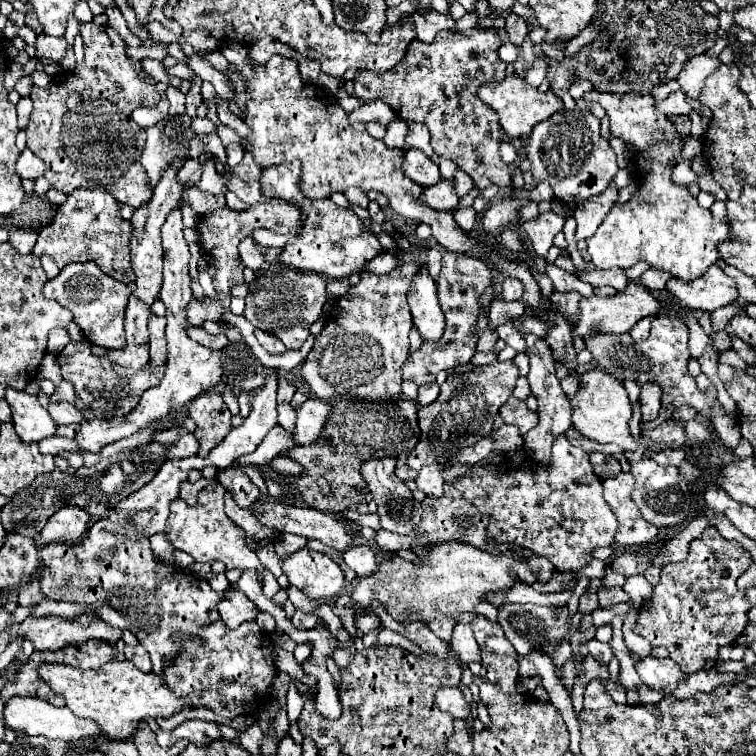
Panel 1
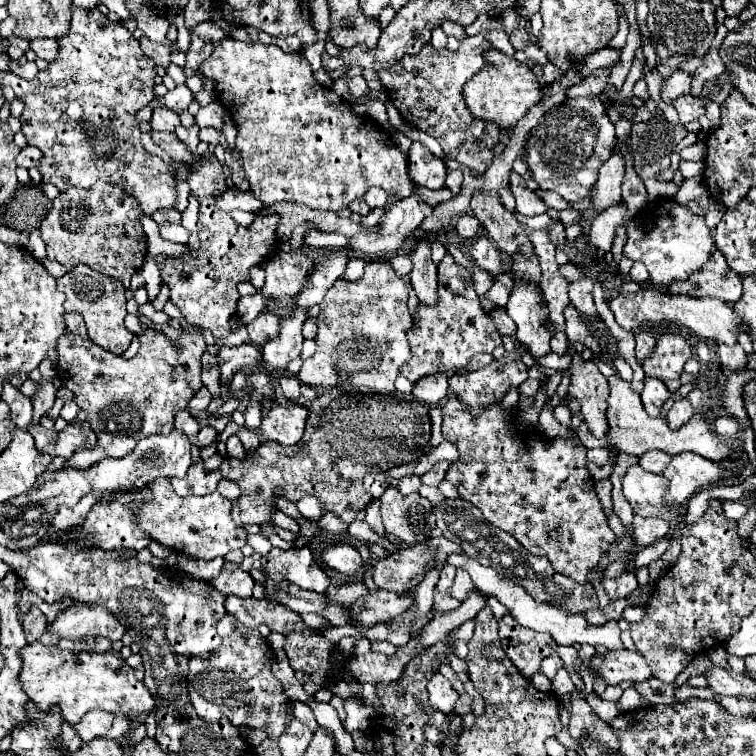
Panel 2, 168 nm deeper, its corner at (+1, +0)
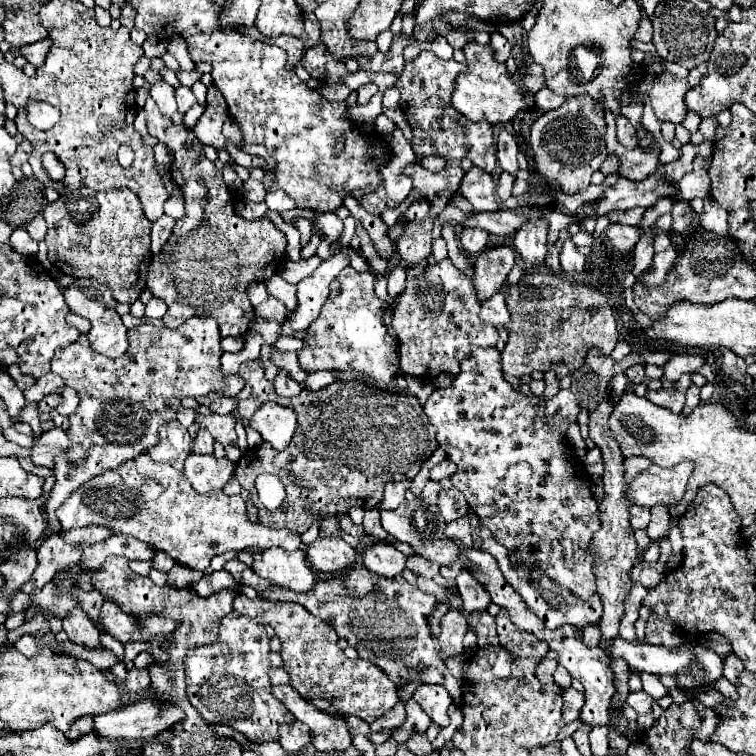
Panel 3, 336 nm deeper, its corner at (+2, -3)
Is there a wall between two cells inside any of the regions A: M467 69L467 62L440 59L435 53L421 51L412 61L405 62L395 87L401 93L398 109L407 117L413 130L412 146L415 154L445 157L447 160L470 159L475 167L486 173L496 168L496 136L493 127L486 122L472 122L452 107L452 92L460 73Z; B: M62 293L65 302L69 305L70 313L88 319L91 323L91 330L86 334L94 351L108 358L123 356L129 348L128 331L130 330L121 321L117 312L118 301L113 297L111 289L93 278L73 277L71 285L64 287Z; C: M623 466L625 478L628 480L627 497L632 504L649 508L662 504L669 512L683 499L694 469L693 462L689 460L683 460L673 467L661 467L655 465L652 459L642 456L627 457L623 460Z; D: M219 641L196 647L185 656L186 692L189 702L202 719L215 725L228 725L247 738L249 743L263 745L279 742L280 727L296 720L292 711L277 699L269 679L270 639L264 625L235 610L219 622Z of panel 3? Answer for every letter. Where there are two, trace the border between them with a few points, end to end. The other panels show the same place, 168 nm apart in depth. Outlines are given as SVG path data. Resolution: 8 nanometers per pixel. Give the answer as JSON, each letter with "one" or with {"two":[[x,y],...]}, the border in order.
{"A":"one","B":"one","C":{"two":[[654,464],[651,464],[628,481]]},"D":"one"}

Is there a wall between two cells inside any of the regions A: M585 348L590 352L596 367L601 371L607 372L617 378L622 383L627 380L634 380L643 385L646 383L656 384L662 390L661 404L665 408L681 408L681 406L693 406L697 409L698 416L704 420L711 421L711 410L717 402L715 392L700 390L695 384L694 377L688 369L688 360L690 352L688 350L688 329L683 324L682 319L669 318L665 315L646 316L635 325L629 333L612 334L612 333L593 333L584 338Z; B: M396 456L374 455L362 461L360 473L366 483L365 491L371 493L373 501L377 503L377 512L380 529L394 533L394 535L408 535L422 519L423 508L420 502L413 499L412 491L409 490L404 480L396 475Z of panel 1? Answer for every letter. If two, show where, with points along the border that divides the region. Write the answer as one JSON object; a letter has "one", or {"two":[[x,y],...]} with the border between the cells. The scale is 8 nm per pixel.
{"A":{"two":[[656,316],[652,320],[648,335],[644,339],[635,340],[627,333]]},"B":"one"}

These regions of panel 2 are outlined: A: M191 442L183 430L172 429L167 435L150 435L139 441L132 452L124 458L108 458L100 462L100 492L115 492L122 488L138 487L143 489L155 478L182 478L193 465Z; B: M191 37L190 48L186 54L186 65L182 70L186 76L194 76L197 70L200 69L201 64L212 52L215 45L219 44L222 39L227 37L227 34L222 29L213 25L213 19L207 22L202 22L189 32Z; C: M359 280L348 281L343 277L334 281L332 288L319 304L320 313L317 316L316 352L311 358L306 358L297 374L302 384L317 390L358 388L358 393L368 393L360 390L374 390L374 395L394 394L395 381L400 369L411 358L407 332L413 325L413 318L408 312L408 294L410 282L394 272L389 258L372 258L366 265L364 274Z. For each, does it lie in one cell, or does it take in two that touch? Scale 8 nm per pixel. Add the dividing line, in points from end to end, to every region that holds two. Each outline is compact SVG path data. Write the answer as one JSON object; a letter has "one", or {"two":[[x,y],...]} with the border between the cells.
{"A":"one","B":{"two":[[191,35],[196,34],[205,37],[214,45]]},"C":"one"}

